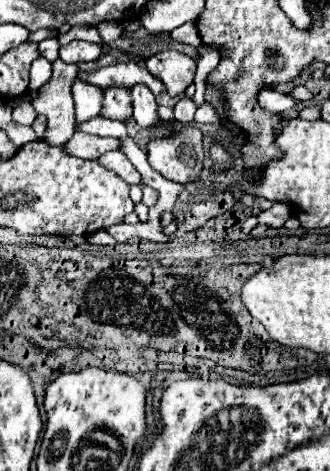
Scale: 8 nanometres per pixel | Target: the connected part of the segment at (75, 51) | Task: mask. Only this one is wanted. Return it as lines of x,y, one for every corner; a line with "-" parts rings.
72,41
60,47
60,59
66,63
80,63
80,61
96,61
102,55
102,47
86,41

